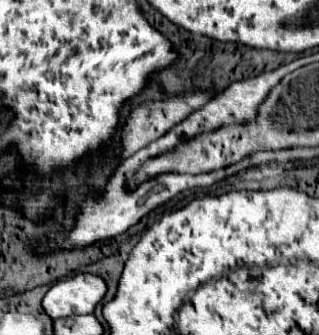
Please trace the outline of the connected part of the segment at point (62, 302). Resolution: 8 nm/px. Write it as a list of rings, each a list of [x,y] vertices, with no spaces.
[[[78,273],[58,281],[44,297],[42,307],[52,319],[70,315],[88,315],[104,299],[108,287],[100,275]]]

